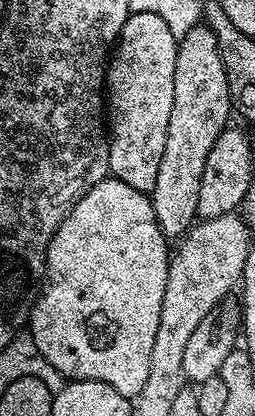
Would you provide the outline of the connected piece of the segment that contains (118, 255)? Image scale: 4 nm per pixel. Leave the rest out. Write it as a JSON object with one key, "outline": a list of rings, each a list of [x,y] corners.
{"outline":[[[107,176],[103,182],[97,182],[67,212],[66,219],[58,225],[58,231],[52,236],[50,247],[46,253],[46,276],[39,295],[34,303],[34,311],[30,314],[28,333],[34,338],[36,348],[43,354],[48,364],[52,365],[66,380],[80,382],[103,382],[128,399],[134,399],[144,388],[144,380],[148,380],[148,359],[152,357],[152,344],[156,341],[156,328],[160,328],[160,308],[164,304],[164,288],[168,284],[168,268],[170,267],[171,251],[166,251],[168,239],[162,233],[156,220],[156,212],[152,208],[149,197],[143,191],[124,184],[119,178]]]}

